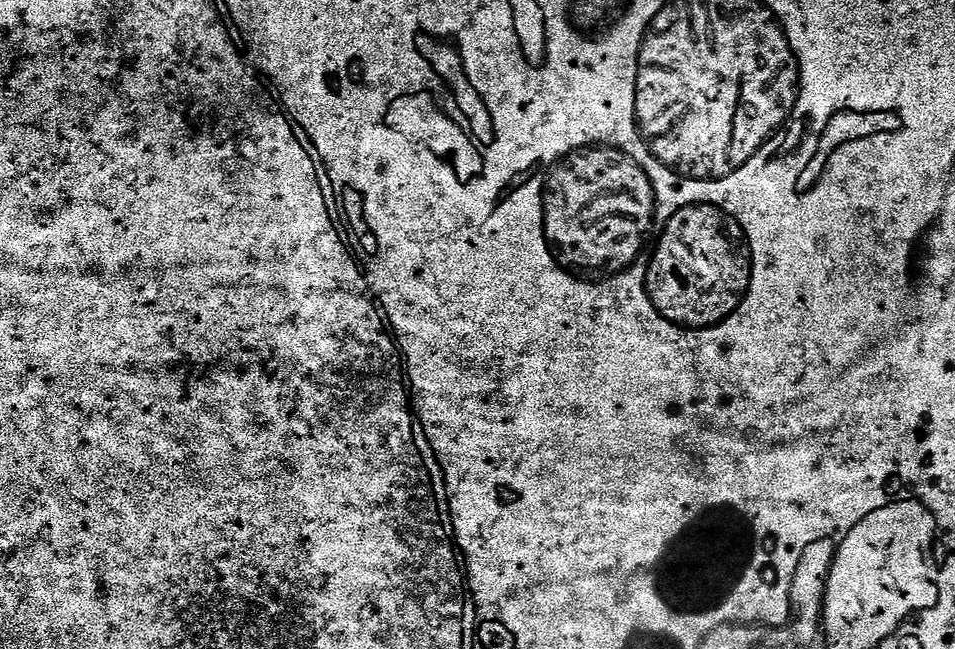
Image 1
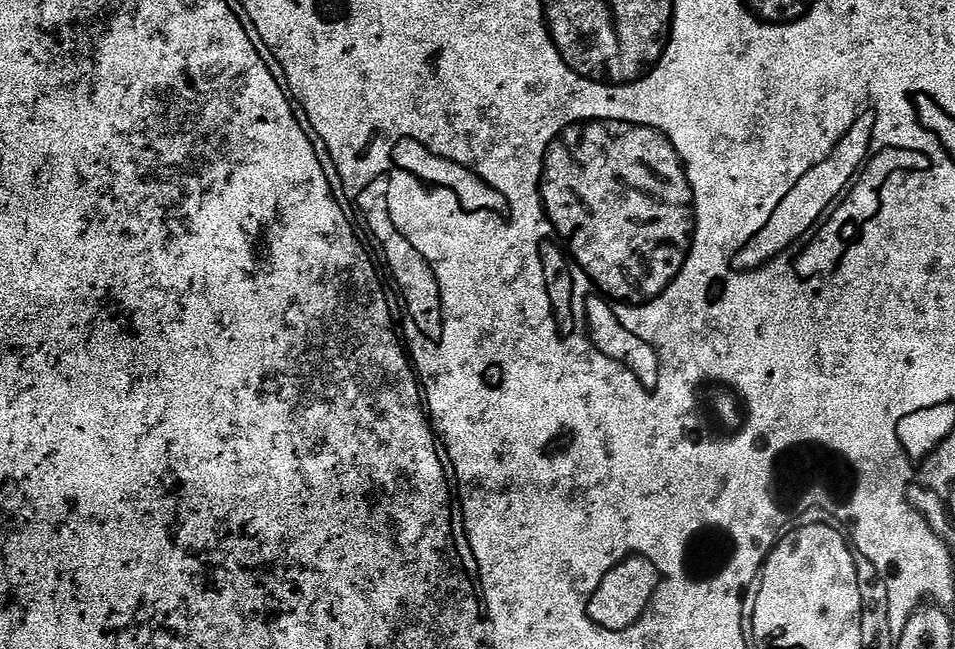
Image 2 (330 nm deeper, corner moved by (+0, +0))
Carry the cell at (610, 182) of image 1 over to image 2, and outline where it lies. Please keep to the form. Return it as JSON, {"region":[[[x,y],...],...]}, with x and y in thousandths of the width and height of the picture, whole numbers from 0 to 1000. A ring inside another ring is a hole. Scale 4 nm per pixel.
{"region":[[[608,180],[603,186],[590,191],[583,203],[579,205],[579,211],[571,223],[570,234],[564,237],[561,273],[560,310],[566,317],[566,331],[570,333],[570,345],[573,347],[574,373],[590,399],[592,408],[599,411],[601,422],[609,428],[622,456],[624,456],[624,431],[626,431],[632,447],[637,447],[643,456],[651,456],[653,465],[660,465],[667,475],[670,465],[679,468],[686,456],[691,456],[706,435],[725,382],[725,362],[729,357],[729,313],[727,293],[723,287],[720,270],[716,267],[716,251],[697,213],[697,206],[685,200],[685,194],[676,191],[672,182]]]}

